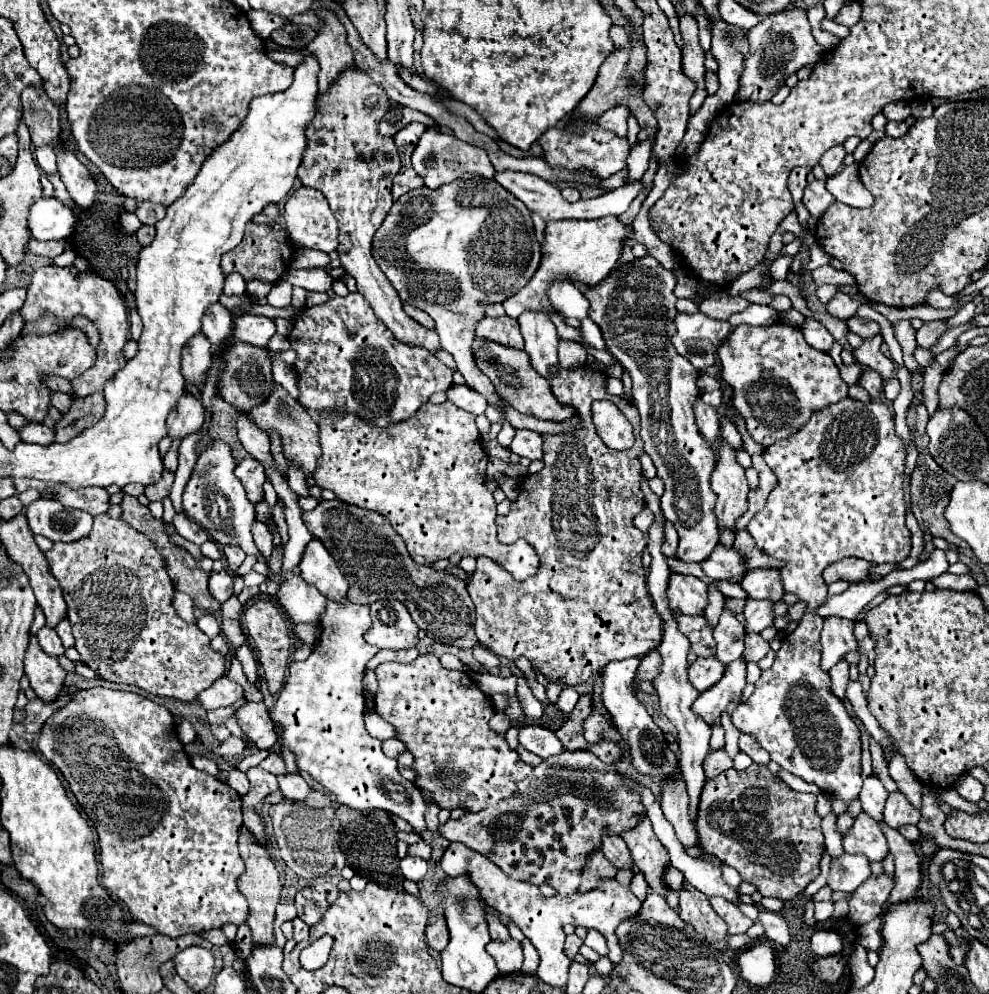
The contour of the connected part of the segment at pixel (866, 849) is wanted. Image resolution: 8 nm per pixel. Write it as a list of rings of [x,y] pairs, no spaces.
[[[860,813],[854,819],[854,825],[848,835],[844,835],[844,851],[846,853],[860,853],[866,855],[868,861],[884,861],[888,853],[886,837],[882,835],[878,821],[868,817],[868,813]]]

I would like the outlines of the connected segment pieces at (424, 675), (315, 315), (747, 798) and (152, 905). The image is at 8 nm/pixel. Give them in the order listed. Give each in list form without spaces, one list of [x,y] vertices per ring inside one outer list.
[[[430,653],[420,655],[412,663],[382,663],[374,673],[378,677],[378,693],[374,697],[376,713],[396,727],[400,741],[404,741],[414,755],[412,769],[418,773],[414,783],[420,789],[430,791],[442,809],[466,807],[468,811],[480,811],[516,795],[516,783],[532,771],[532,765],[524,763],[520,755],[508,747],[504,735],[494,733],[488,727],[488,721],[494,715],[492,699],[482,693],[466,673],[444,669],[438,657]]]
[[[348,293],[346,297],[332,297],[324,305],[304,307],[294,321],[288,335],[290,347],[296,351],[294,371],[298,381],[298,401],[310,413],[354,413],[358,419],[386,427],[412,417],[420,405],[424,405],[430,395],[446,391],[452,385],[452,369],[446,367],[434,353],[414,345],[404,345],[392,337],[392,331],[374,315],[364,297]]]
[[[752,763],[748,769],[728,769],[714,779],[706,779],[700,795],[696,829],[700,845],[706,853],[714,853],[724,865],[734,867],[744,881],[756,885],[764,897],[788,901],[806,889],[820,873],[820,859],[824,853],[824,835],[820,833],[822,817],[816,813],[816,795],[792,791],[768,767]]]
[[[80,689],[70,703],[46,719],[38,751],[60,769],[80,807],[92,819],[100,837],[102,885],[128,905],[136,921],[152,925],[168,937],[246,921],[248,901],[238,891],[238,877],[244,873],[238,851],[242,827],[238,793],[214,775],[192,767],[166,707],[130,691]]]

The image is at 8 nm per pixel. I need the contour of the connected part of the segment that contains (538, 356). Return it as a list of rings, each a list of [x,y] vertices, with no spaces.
[[[524,311],[518,317],[522,337],[526,341],[524,351],[530,355],[532,367],[540,375],[548,375],[548,367],[558,363],[556,349],[558,349],[558,335],[554,323],[548,319],[546,313],[540,311]]]

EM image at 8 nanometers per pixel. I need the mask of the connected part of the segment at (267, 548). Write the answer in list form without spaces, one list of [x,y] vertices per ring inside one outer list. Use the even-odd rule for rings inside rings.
[[[256,523],[254,529],[252,529],[252,533],[254,533],[254,541],[258,543],[260,553],[262,553],[264,557],[270,557],[272,551],[274,551],[274,541],[272,541],[270,529],[268,529],[264,523]]]

